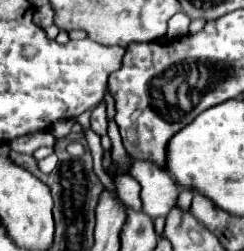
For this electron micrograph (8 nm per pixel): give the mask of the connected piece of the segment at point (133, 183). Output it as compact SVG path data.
M115 174L113 176L115 178L115 186L117 186L117 194L119 194L119 198L127 204L127 206L131 206L133 210L141 210L141 200L139 200L139 190L141 190L141 186L139 186L139 182L131 176L131 174Z

